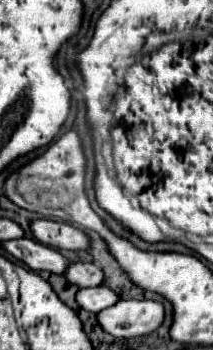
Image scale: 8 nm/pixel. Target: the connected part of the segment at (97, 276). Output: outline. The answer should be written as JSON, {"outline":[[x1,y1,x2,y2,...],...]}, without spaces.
{"outline":[[69,263,69,269,65,269,63,277,67,277,67,281,73,281,73,285,79,287,103,285,103,273,95,263]]}

